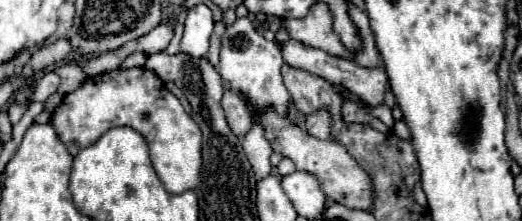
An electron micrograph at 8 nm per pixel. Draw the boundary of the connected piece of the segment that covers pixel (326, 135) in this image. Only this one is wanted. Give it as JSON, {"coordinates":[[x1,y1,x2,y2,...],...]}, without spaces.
{"coordinates":[[317,110,315,114,307,116,307,132,315,138,321,138,321,140,329,140,331,138,331,132,329,132,329,112,327,110]]}

